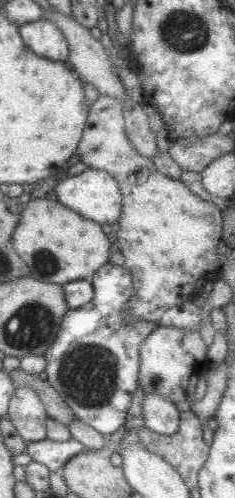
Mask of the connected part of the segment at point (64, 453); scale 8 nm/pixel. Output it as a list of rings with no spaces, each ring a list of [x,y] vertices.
[[[49,439],[27,443],[27,452],[34,462],[45,464],[52,472],[60,472],[66,461],[75,457],[87,448],[74,439],[66,442],[55,442]]]

